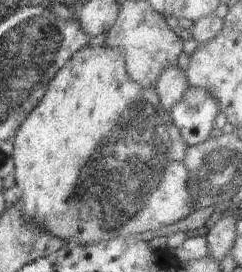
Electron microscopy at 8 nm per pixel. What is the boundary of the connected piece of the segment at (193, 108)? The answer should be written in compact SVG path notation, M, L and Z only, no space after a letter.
M186 88L184 98L174 104L172 124L188 146L205 142L214 127L218 102L204 88Z

